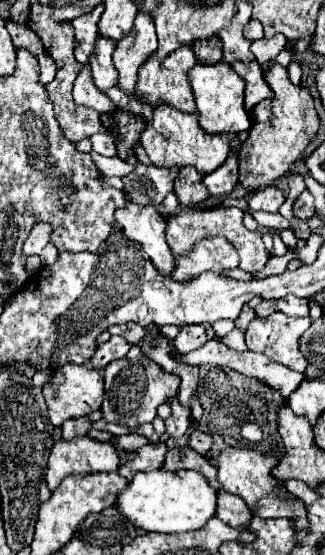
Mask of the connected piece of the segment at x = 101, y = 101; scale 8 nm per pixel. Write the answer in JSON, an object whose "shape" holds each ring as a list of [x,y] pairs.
{"shape":[[[85,64],[81,68],[81,72],[73,84],[73,100],[79,106],[87,106],[97,112],[113,112],[115,110],[115,104],[109,100],[109,96],[105,92],[97,90],[97,86],[93,84],[89,64]]]}

